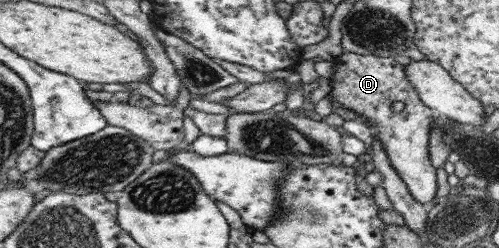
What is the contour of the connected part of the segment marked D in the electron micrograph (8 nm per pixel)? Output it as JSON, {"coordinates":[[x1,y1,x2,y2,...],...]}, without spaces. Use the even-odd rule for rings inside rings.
{"coordinates":[[341,52,331,61,333,72,330,79,330,98,337,101,344,108,351,109,371,123,373,135,382,145,389,165,395,170,399,179,406,185,409,195,415,201,422,203,425,207,431,207,430,201,435,198,435,168,430,164,428,158,427,144,430,134,431,109,425,107,410,83,403,74,403,65,399,65,394,58,379,57,376,55,357,55,349,52],[401,101,403,109,398,113,391,111,391,103]]}

